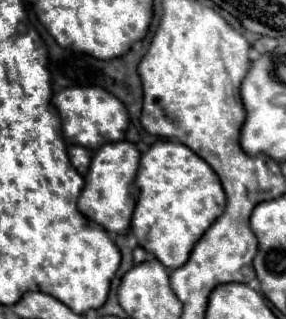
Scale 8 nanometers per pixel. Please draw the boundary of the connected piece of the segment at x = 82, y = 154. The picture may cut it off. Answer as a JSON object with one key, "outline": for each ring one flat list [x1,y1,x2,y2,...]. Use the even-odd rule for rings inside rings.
{"outline":[[70,145,68,153,70,153,70,163,78,169,80,175,84,175,88,171,88,165,90,165,90,159,92,159,92,151,86,149,86,147,80,147,80,145]]}

